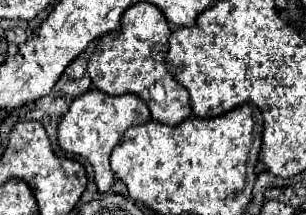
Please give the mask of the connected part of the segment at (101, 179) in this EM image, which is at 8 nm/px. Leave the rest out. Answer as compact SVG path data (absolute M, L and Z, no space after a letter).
M91 88L89 92L77 96L71 102L69 112L61 118L59 122L59 146L63 152L69 154L79 154L83 158L87 158L93 164L95 170L95 182L99 192L107 192L111 188L111 184L115 182L115 176L111 172L109 166L109 156L111 150L115 148L115 144L121 140L123 132L135 124L145 124L151 120L149 108L147 104L135 96L135 94L123 94L123 96L109 96L97 88Z

